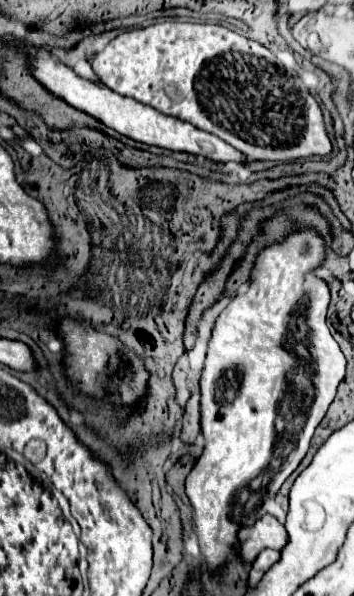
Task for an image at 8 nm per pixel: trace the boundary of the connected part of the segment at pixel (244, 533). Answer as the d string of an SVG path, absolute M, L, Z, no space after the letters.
M265 515L253 527L243 527L239 531L239 543L241 557L251 563L263 549L283 549L287 545L287 533L273 515Z

